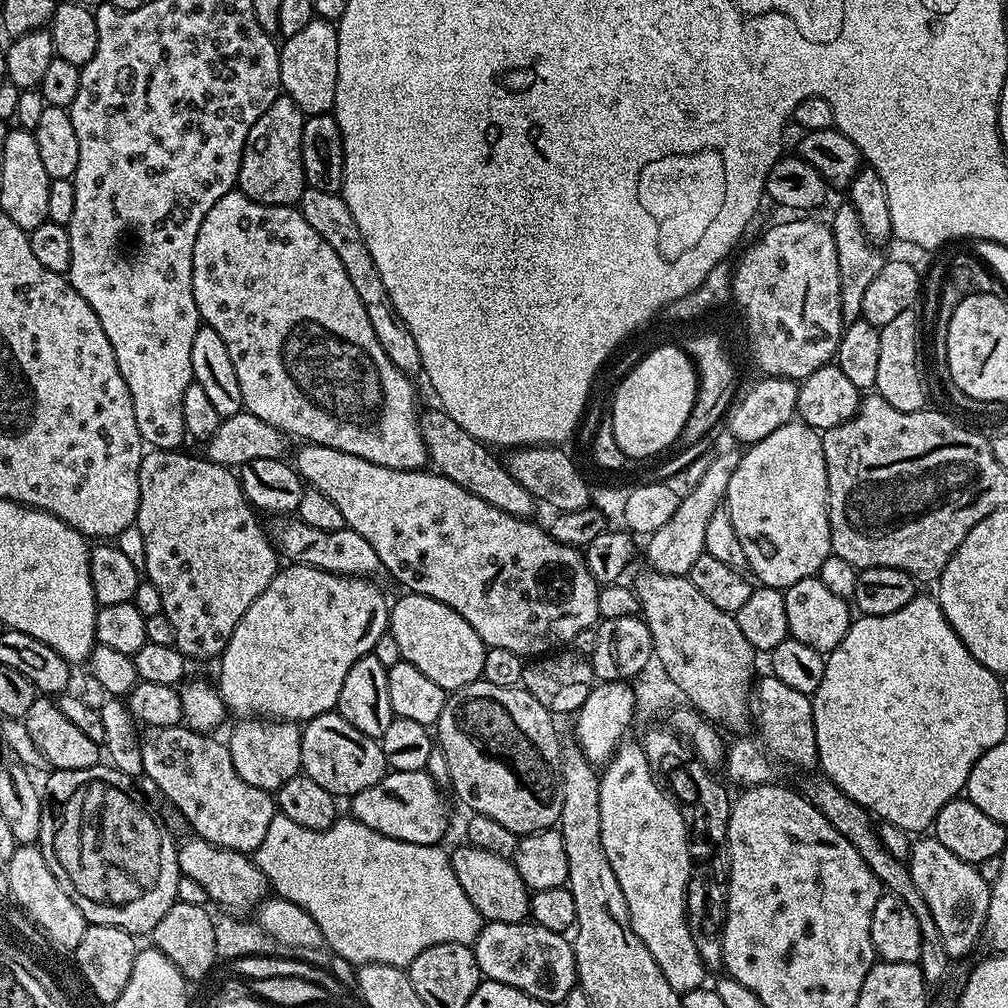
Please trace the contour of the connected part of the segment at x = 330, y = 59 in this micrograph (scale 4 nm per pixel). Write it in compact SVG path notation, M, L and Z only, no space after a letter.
M314 18L302 31L287 37L279 45L280 86L304 112L305 117L322 116L334 109L334 94L338 82L337 25L330 20Z

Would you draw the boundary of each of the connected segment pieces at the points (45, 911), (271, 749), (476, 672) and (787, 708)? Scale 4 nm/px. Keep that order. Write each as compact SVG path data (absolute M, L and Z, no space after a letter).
M21 844L6 865L8 873L8 891L17 907L21 908L47 937L49 945L57 944L60 948L74 950L78 942L82 942L82 934L90 927L87 918L74 906L70 894L62 890L58 878L54 878L50 866L46 866L46 858L42 858L36 844Z
M244 718L237 724L240 725L226 736L226 743L234 770L238 770L242 782L250 782L250 786L275 793L286 782L290 782L290 778L301 775L302 728L299 723L271 718Z
M408 592L397 604L395 601L390 608L390 635L394 638L394 642L398 642L400 659L418 666L418 670L422 670L426 678L438 682L438 686L442 686L445 693L454 693L462 686L472 684L484 675L486 645L482 642L482 638L478 638L474 626L470 626L470 622L466 622L462 614L458 614L450 606L434 598L417 592Z
M771 674L759 677L754 688L754 728L755 740L752 736L744 736L727 745L726 769L734 783L743 785L744 772L756 782L768 782L773 779L772 763L789 764L792 768L813 768L818 764L818 746L814 730L814 710L812 698L798 690L786 686L786 682L778 682Z

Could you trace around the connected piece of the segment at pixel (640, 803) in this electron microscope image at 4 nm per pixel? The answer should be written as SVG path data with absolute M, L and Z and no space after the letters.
M640 742L621 743L611 760L603 765L600 777L600 813L602 814L602 850L610 858L610 867L618 877L618 886L626 894L626 910L630 910L630 922L634 934L642 938L646 950L654 954L654 962L666 974L666 982L681 994L697 991L706 977L706 969L698 954L696 937L688 929L686 897L688 881L693 879L694 859L688 849L688 828L680 812L681 805L672 796L668 797L656 785L657 777L647 764L646 754Z

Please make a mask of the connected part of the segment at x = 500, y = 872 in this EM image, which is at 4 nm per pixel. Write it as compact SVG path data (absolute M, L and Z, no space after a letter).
M463 847L451 849L454 874L458 874L458 882L462 890L466 890L466 898L474 902L478 914L485 921L525 923L530 916L530 890L522 882L512 861L498 858L498 854L490 854L490 850Z

